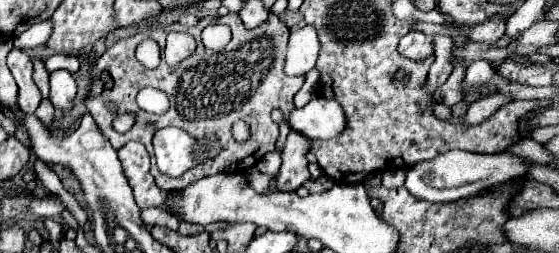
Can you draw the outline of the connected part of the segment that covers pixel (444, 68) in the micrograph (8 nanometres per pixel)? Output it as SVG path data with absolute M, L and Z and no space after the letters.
M433 36L435 38L435 62L429 70L425 88L427 92L435 92L453 70L453 40L449 36Z

